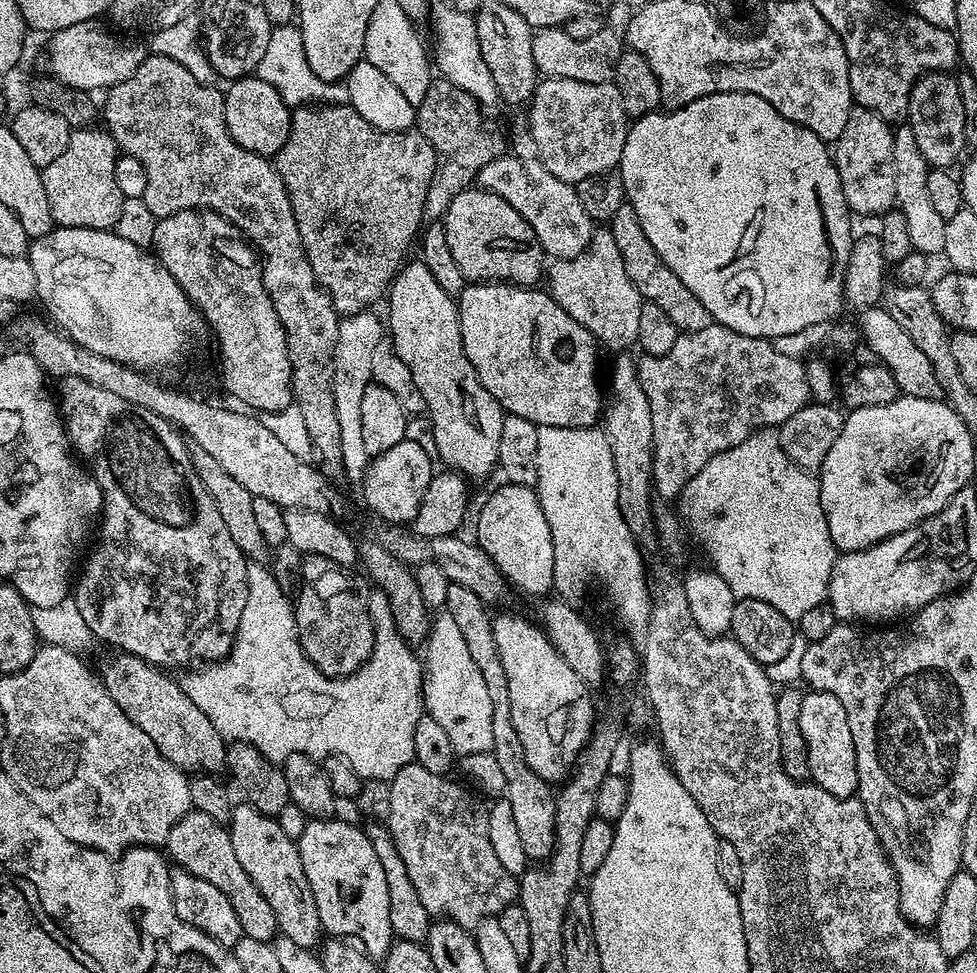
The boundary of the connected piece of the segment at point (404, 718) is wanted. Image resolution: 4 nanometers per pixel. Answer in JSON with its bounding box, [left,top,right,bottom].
[184,562,425,782]

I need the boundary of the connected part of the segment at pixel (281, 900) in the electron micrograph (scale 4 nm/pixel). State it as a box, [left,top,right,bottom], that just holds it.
[226,802,322,949]

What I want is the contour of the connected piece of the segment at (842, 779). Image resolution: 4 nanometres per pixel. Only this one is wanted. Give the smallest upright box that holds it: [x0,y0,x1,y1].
[798,691,858,799]

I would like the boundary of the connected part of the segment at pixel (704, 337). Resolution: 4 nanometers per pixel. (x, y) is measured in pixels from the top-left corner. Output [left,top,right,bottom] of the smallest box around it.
[635,322,810,498]

